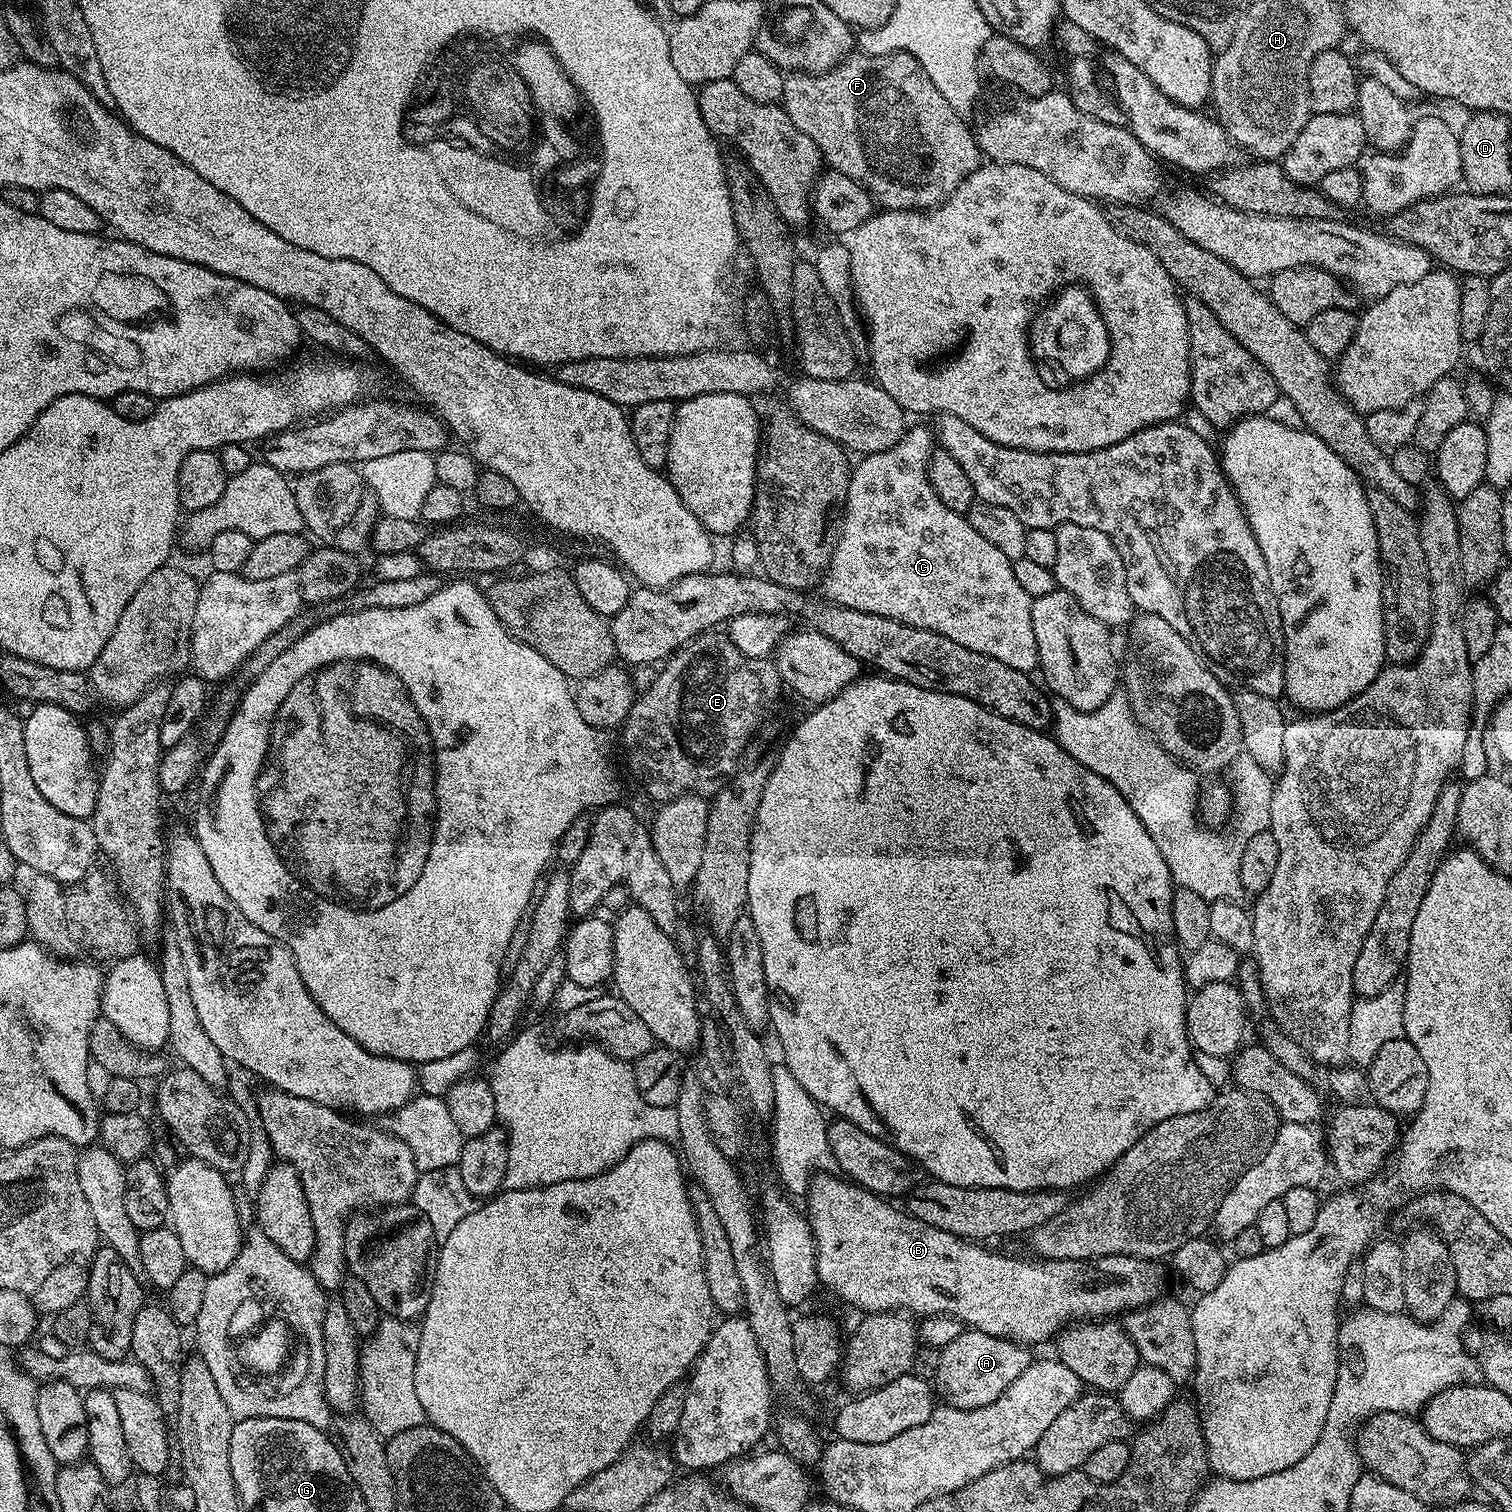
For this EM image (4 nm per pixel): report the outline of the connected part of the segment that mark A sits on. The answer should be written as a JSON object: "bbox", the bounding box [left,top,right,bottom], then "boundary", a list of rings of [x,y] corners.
{"bbox":[934,1330,1034,1408],"boundary":[[[966,1330],[950,1346],[940,1349],[940,1361],[934,1379],[935,1387],[944,1395],[943,1403],[949,1408],[977,1408],[986,1406],[1022,1374],[1032,1363],[1034,1356],[1022,1344],[1006,1340],[1003,1336],[991,1336],[985,1332]]]}

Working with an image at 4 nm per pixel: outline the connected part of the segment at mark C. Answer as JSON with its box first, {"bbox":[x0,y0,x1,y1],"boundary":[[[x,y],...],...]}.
{"bbox":[822,424,1040,674],"boundary":[[[920,424],[917,428],[909,427],[904,437],[890,450],[881,452],[869,452],[863,457],[864,460],[852,469],[852,477],[848,483],[848,497],[842,509],[842,519],[838,524],[838,535],[836,538],[836,549],[832,551],[832,557],[828,563],[828,570],[822,577],[823,595],[831,603],[841,604],[850,610],[862,610],[866,614],[878,614],[882,618],[894,618],[903,624],[918,626],[922,630],[934,630],[938,634],[946,634],[953,642],[959,642],[966,646],[966,650],[974,650],[978,654],[986,654],[986,658],[998,658],[998,662],[1006,662],[1006,666],[1014,666],[1014,670],[1027,672],[1029,674],[1037,671],[1040,659],[1038,658],[1038,641],[1034,638],[1034,622],[1032,621],[1032,596],[1022,590],[1022,586],[1014,579],[1012,561],[998,550],[974,526],[970,526],[967,515],[950,510],[938,498],[934,486],[928,477],[928,463],[934,451],[934,432],[931,427]]]}

